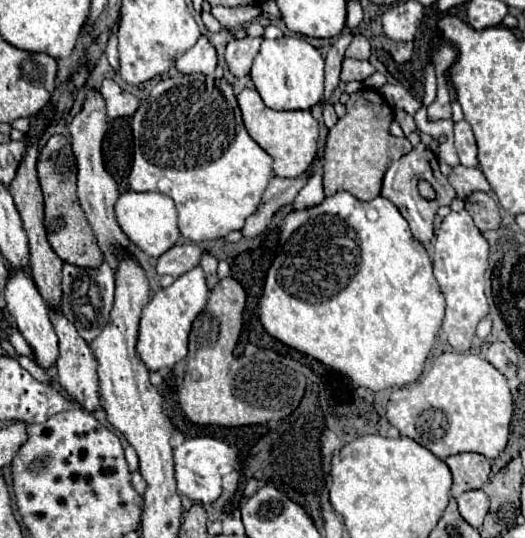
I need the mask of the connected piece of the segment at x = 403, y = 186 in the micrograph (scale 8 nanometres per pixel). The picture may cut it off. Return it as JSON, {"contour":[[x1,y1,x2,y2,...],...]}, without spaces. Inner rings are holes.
{"contour":[[419,142,407,156,399,158,397,162,387,169,382,182,381,196,387,198,387,200,391,200,391,202,399,208,401,216,409,222,409,228,411,228,413,236,415,236,419,242,425,244,425,242,429,242,429,240,433,238,433,218,435,218,435,214,437,214,437,208,451,204,451,200,453,200,457,194,455,194,453,186,447,182,447,178,439,172,439,166,437,166,437,162,435,162,435,154,433,154,425,144],[421,180,427,180,427,182,435,188,437,198,427,200,427,198,423,198,423,196,419,194,417,182,421,182]]}

